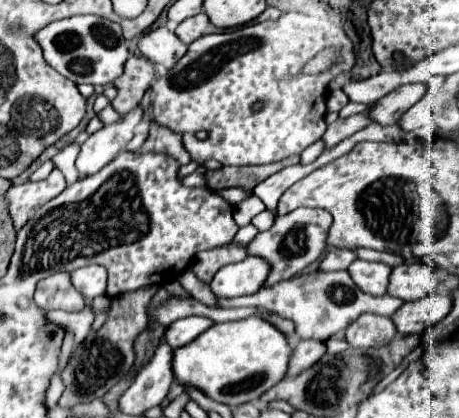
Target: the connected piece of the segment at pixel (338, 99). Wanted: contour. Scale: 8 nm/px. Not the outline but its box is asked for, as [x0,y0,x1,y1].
[327,89,348,112]

